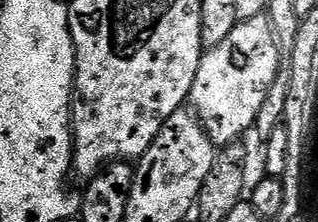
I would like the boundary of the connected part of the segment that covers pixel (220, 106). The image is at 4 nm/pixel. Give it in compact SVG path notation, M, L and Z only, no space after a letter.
M253 18L242 19L219 46L212 46L204 53L199 80L193 91L193 110L216 147L222 148L228 142L236 141L243 136L239 134L254 124L280 65L281 55L270 25Z

